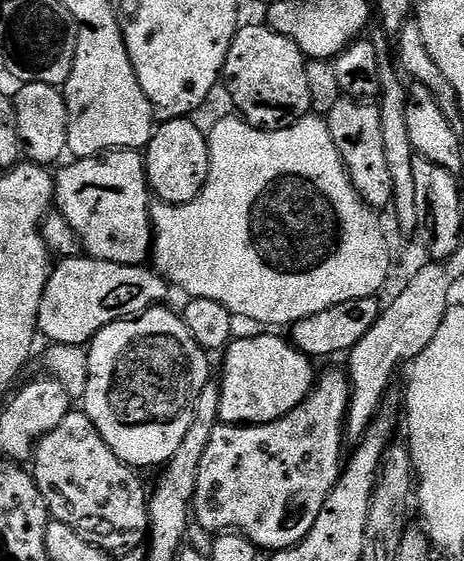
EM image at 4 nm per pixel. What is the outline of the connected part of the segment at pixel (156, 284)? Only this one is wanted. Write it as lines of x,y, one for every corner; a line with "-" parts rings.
91,257
59,260
52,268
52,283
54,285
50,285
42,297
39,334
43,338
45,335
49,344
62,345
87,345
106,325
123,319
135,319
143,311
163,304
170,292
168,280
151,266
131,267

